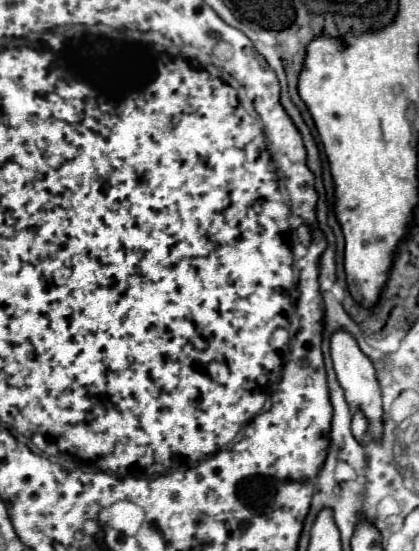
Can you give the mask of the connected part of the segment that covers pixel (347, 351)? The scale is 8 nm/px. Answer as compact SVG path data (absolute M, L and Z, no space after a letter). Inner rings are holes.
M336 329L330 337L330 353L332 353L332 361L334 361L334 369L338 375L340 385L346 391L346 401L350 403L352 409L362 409L364 415L370 421L370 433L372 439L380 439L382 435L382 393L378 387L378 379L376 379L376 371L372 361L362 353L362 349L358 347L356 339L352 333L348 333L346 329Z

